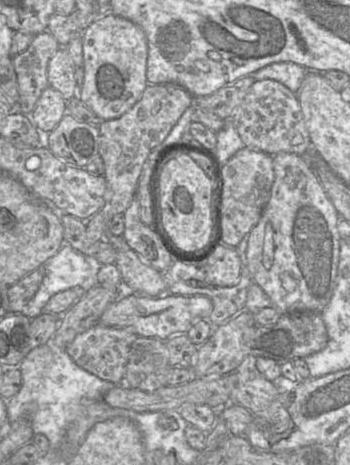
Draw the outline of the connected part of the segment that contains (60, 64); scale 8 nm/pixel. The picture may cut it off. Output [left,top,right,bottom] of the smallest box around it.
[47,47,78,101]

